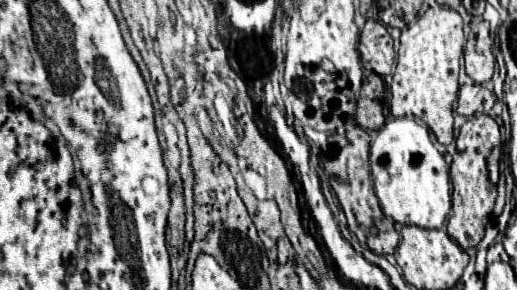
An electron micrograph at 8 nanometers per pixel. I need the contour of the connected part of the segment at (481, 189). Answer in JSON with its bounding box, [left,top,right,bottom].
[447,115,501,249]

